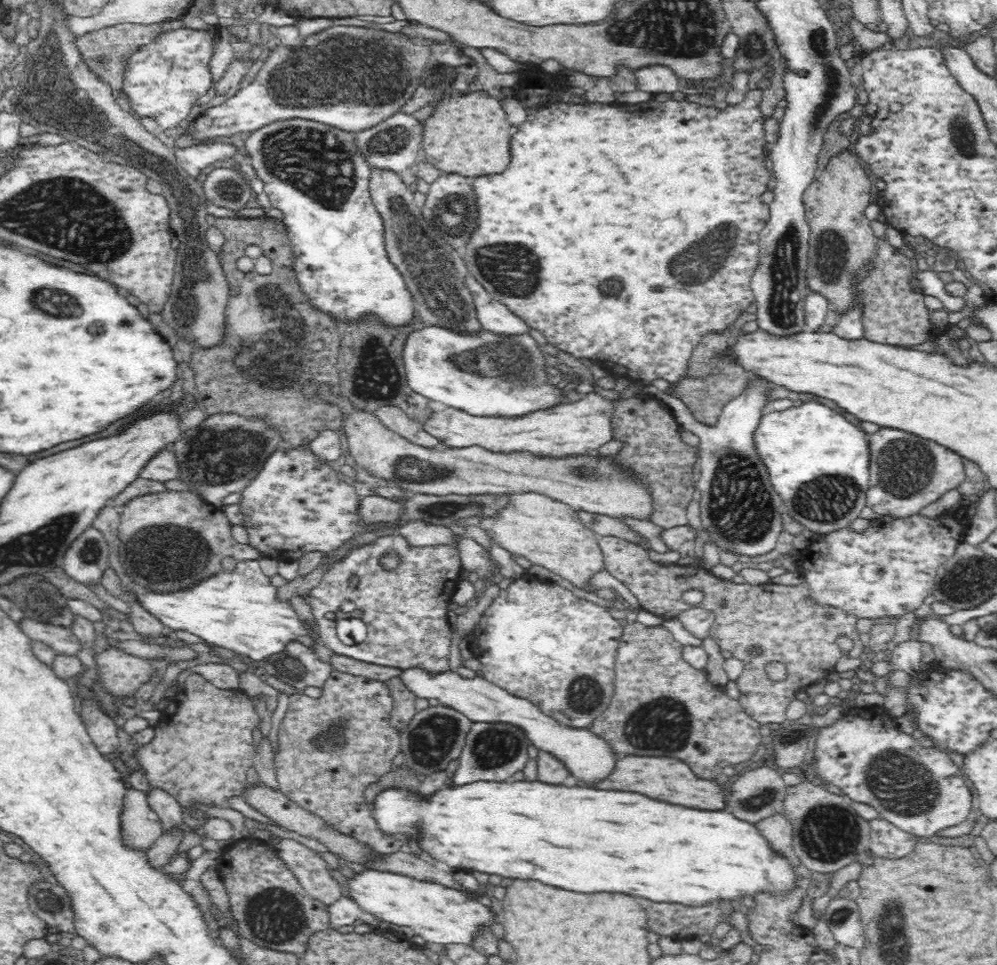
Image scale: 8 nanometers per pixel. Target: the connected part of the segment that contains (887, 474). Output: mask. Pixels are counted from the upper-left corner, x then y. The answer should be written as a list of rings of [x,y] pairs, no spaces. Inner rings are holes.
[[[882,428],[870,436],[872,464],[868,508],[881,516],[904,518],[937,501],[944,493],[957,488],[964,480],[964,459],[951,450],[906,432]]]

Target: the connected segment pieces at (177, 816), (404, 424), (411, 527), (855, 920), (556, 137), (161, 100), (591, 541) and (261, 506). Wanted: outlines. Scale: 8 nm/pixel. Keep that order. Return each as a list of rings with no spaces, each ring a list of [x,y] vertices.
[[[150,788],[150,792],[145,796],[152,810],[159,816],[162,832],[172,832],[174,828],[184,827],[182,806],[179,806],[173,796],[157,788]]]
[[[394,404],[378,406],[371,414],[379,420],[382,427],[403,436],[414,444],[423,447],[441,445],[440,440],[425,430],[424,422],[418,422],[418,420],[410,418],[400,406],[394,406]]]
[[[406,522],[398,528],[398,534],[406,537],[410,544],[419,547],[452,546],[457,544],[458,536],[444,526],[426,524],[425,522]]]
[[[835,897],[825,910],[826,926],[838,945],[864,949],[865,934],[859,919],[858,905],[853,900]]]
[[[745,96],[743,101],[738,106],[728,106],[726,110],[722,112],[716,112],[714,108],[706,108],[706,106],[698,106],[698,104],[690,104],[690,102],[642,102],[642,104],[632,104],[632,106],[624,106],[624,108],[618,108],[618,106],[608,106],[608,104],[566,104],[565,102],[556,102],[542,106],[539,110],[535,110],[532,114],[528,114],[528,120],[524,120],[518,130],[512,134],[512,140],[510,140],[510,162],[508,162],[508,168],[502,172],[502,174],[494,174],[494,176],[480,176],[474,177],[472,182],[472,192],[474,192],[474,198],[476,198],[476,228],[469,232],[470,238],[466,242],[466,246],[460,250],[462,252],[462,260],[464,260],[464,266],[466,270],[480,282],[484,282],[482,286],[488,290],[488,294],[492,294],[496,300],[500,300],[502,304],[508,306],[508,310],[522,318],[526,322],[530,329],[536,329],[538,332],[544,334],[546,342],[557,350],[567,352],[570,356],[576,356],[578,358],[588,358],[590,361],[595,362],[607,371],[616,373],[617,376],[625,375],[633,382],[641,382],[646,380],[648,382],[652,380],[658,380],[663,378],[670,383],[676,383],[682,377],[688,373],[690,358],[694,349],[702,342],[704,336],[711,333],[728,333],[732,328],[734,320],[744,312],[744,310],[754,302],[753,295],[750,289],[750,278],[752,271],[755,269],[757,260],[759,257],[759,242],[757,236],[761,231],[761,228],[767,223],[770,217],[770,209],[760,202],[760,196],[762,192],[767,189],[767,184],[771,178],[771,172],[764,168],[764,153],[763,148],[767,144],[765,138],[765,131],[763,129],[764,117],[760,111],[760,101],[762,96]]]
[[[186,27],[162,32],[150,44],[142,46],[138,52],[130,56],[123,80],[123,92],[131,105],[131,112],[139,118],[146,118],[146,116],[154,118],[159,131],[178,126],[189,115],[196,100],[204,96],[213,86],[209,64],[214,54],[214,46],[216,46],[214,31]]]
[[[534,492],[508,497],[510,506],[504,508],[500,516],[479,520],[479,525],[488,533],[491,541],[512,555],[524,556],[533,565],[543,566],[569,580],[576,588],[585,590],[592,576],[605,568],[598,535],[567,504]]]
[[[278,447],[263,460],[261,465],[262,468],[254,475],[254,478],[248,482],[245,489],[242,491],[241,500],[238,505],[240,507],[240,511],[242,511],[242,514],[244,515],[243,522],[241,524],[248,532],[248,544],[258,550],[262,556],[267,555],[277,560],[296,560],[304,553],[312,551],[327,553],[328,551],[333,551],[337,546],[340,546],[340,543],[344,542],[346,539],[352,538],[356,533],[370,531],[381,525],[378,524],[378,526],[368,526],[368,528],[361,528],[361,526],[357,526],[357,522],[355,522],[355,512],[357,504],[359,503],[359,496],[355,493],[354,487],[340,480],[337,476],[336,469],[334,470],[328,466],[326,462],[319,460],[308,447],[291,447],[290,449]]]

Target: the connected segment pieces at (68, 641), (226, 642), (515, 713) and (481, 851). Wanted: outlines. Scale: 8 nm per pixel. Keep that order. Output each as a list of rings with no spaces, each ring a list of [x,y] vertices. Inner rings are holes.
[[[24,618],[19,624],[30,640],[45,643],[56,655],[78,655],[83,645],[68,626],[42,624],[38,620]]]
[[[258,559],[238,561],[234,570],[222,570],[176,594],[160,596],[143,591],[138,601],[163,622],[167,631],[186,631],[252,661],[278,655],[291,643],[300,643],[312,651],[320,637],[316,622],[300,618],[290,602],[278,597],[278,589],[264,575]]]
[[[406,668],[403,669],[400,678],[418,698],[436,699],[440,704],[461,712],[472,722],[499,722],[519,728],[531,746],[540,750],[540,753],[547,752],[558,763],[562,763],[578,786],[596,786],[598,782],[606,780],[616,768],[618,756],[612,750],[612,746],[600,736],[592,734],[589,728],[574,728],[560,724],[551,716],[546,716],[534,703],[510,695],[505,689],[482,677],[466,678],[450,670],[442,674],[427,674],[421,668]]]
[[[476,782],[462,788],[448,788],[442,792],[436,792],[428,800],[418,800],[414,796],[406,796],[400,790],[384,790],[376,796],[372,806],[372,815],[382,824],[382,830],[386,832],[416,832],[422,834],[422,846],[436,856],[438,860],[466,870],[478,870],[488,874],[500,874],[508,878],[526,878],[526,880],[538,880],[542,884],[558,886],[564,890],[574,892],[624,892],[630,896],[642,896],[652,902],[672,902],[672,904],[684,904],[684,906],[704,906],[712,902],[738,902],[742,898],[754,898],[758,894],[768,894],[772,898],[782,898],[790,890],[796,888],[796,874],[790,866],[788,858],[774,852],[770,842],[758,832],[756,824],[744,822],[736,818],[734,814],[726,810],[696,810],[696,808],[684,808],[680,804],[668,804],[662,800],[648,798],[638,792],[610,792],[610,790],[594,790],[594,788],[566,788],[566,786],[550,786],[542,782]]]

